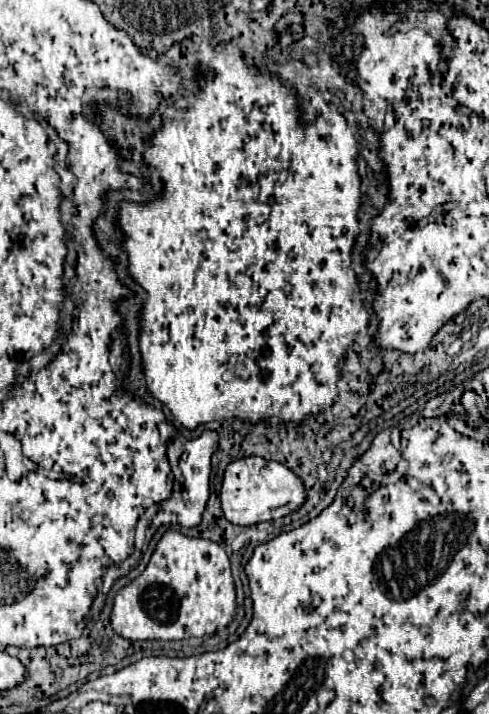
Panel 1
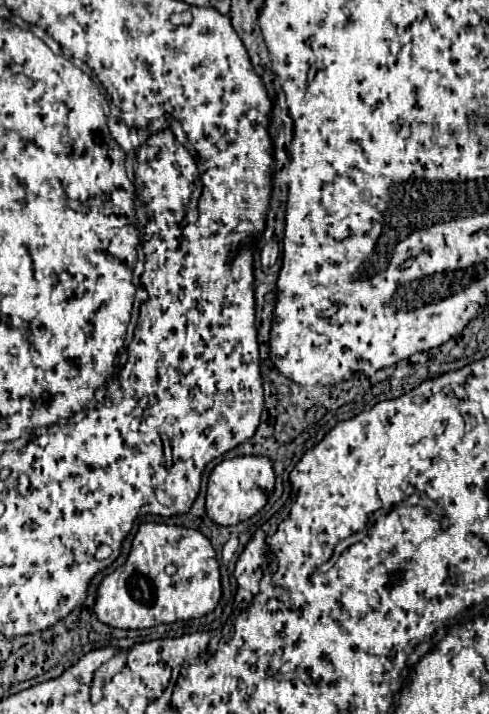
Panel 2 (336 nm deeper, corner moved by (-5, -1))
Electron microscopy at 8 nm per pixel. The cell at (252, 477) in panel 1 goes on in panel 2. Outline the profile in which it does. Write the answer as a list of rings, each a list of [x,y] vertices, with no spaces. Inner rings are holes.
[[[242,455],[234,459],[224,459],[210,473],[206,513],[218,525],[236,525],[256,515],[266,505],[268,497],[274,493],[274,487],[276,487],[276,475],[274,475],[272,461],[268,457]]]

